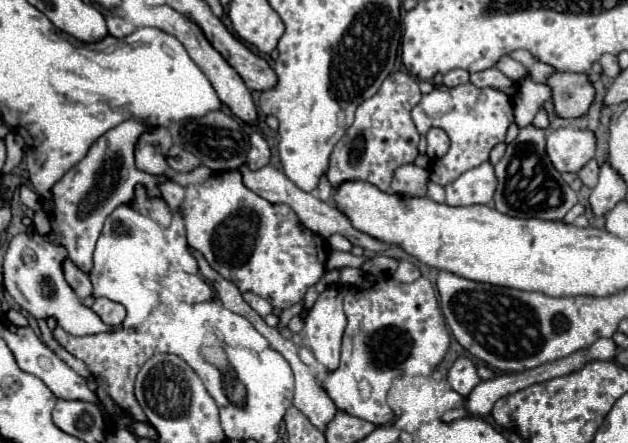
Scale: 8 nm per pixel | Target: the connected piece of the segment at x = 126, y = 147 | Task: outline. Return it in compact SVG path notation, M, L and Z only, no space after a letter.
M127 119L117 127L103 133L87 151L87 155L65 173L65 177L53 187L55 205L51 209L51 225L61 233L61 243L65 245L69 259L85 273L93 267L95 243L101 235L105 219L121 205L131 205L135 201L135 187L143 185L151 199L161 199L159 185L169 181L165 175L151 175L137 169L135 147L143 133L153 131L153 127L141 119Z

